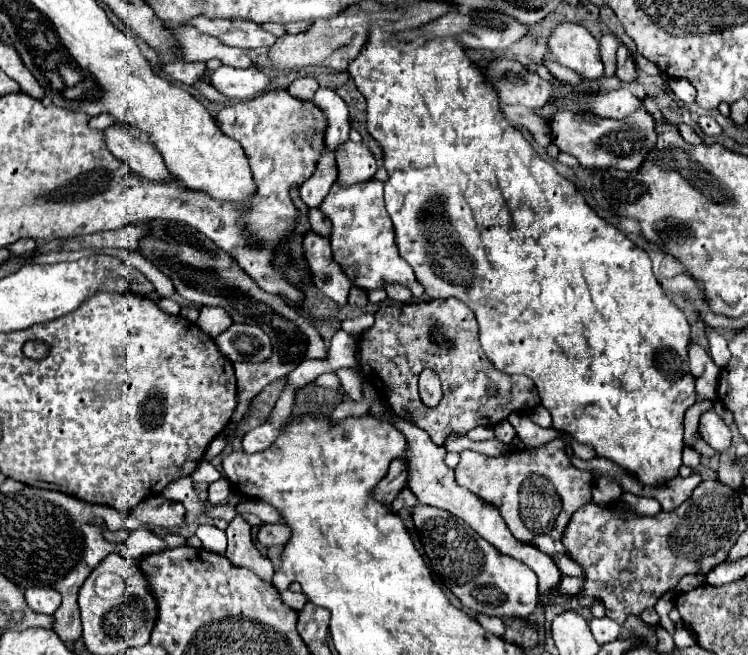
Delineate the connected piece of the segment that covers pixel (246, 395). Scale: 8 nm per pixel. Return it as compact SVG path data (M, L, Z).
M152 220L146 226L148 232L140 238L138 252L172 280L176 292L182 298L200 306L220 306L232 316L234 322L254 324L262 328L272 340L272 356L264 360L264 364L246 364L246 362L234 364L240 388L238 408L232 416L234 422L244 416L248 402L256 394L260 394L260 390L266 384L286 376L298 366L298 362L306 358L322 360L328 356L322 336L318 334L312 320L308 320L298 308L288 304L282 296L260 290L260 286L254 284L254 280L236 264L236 260L232 260L228 252L224 252L212 240L208 240L208 236L174 220Z

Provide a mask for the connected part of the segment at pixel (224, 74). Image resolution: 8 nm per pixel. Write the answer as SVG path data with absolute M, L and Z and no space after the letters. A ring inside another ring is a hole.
M220 66L212 78L210 84L224 94L226 98L234 98L234 100L250 100L256 94L264 92L264 88L270 84L270 80L266 78L266 74L252 66L246 70L238 70L238 68L228 68L228 66Z

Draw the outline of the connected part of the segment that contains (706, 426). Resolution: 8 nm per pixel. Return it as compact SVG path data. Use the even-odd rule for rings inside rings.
M706 410L700 416L700 436L718 452L724 452L732 442L730 428L714 410Z

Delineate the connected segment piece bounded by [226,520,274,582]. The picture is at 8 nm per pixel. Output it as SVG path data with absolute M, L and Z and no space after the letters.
M242 520L242 524L230 524L228 530L226 530L226 536L228 536L226 558L232 560L232 564L236 564L236 566L250 568L262 580L272 582L274 566L268 560L268 556L264 558L262 552L258 550L258 546L252 542L252 528L250 528L250 524L244 522L244 520Z

